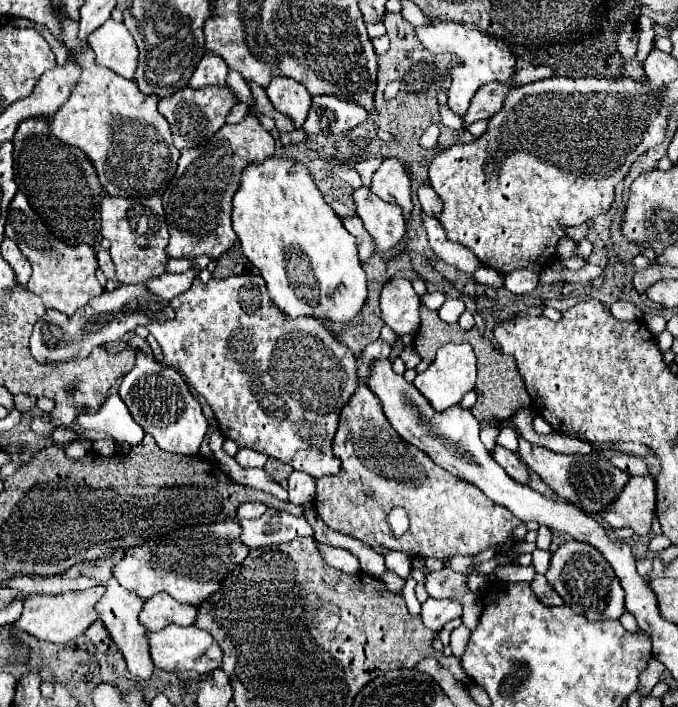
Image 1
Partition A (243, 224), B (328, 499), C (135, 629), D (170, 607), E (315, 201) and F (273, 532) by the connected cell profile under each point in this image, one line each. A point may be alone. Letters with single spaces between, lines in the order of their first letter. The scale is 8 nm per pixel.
A E
B
C
D
F

